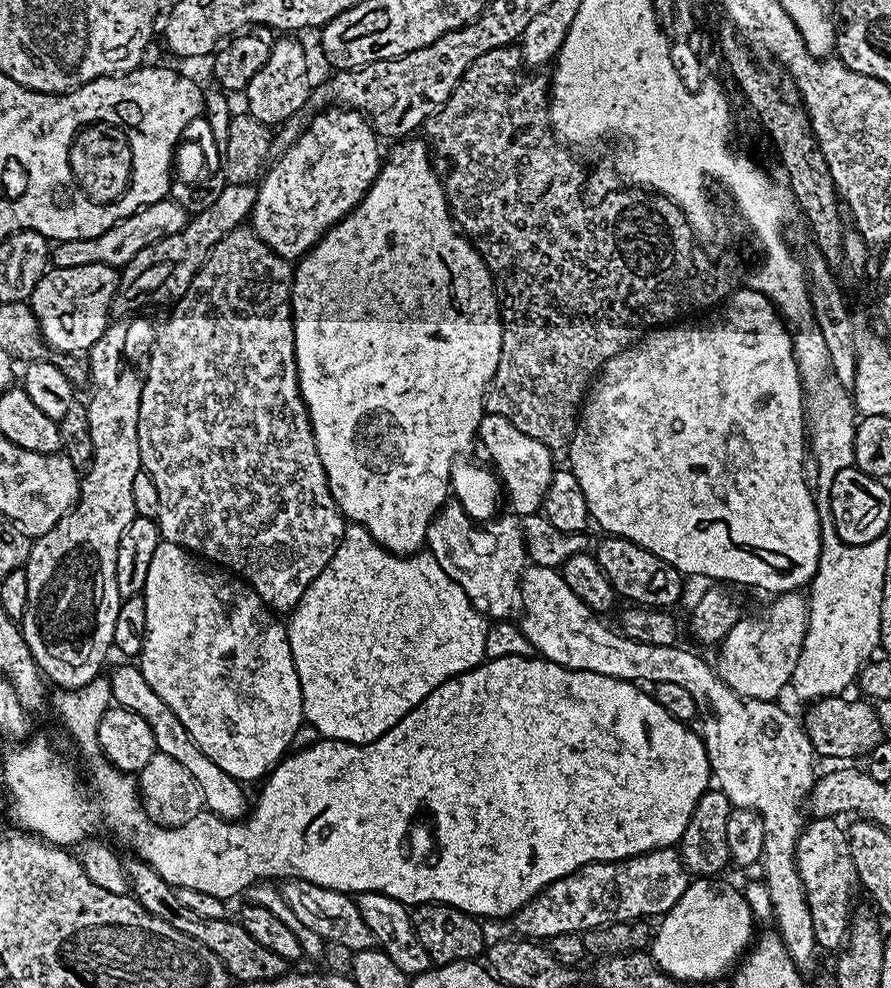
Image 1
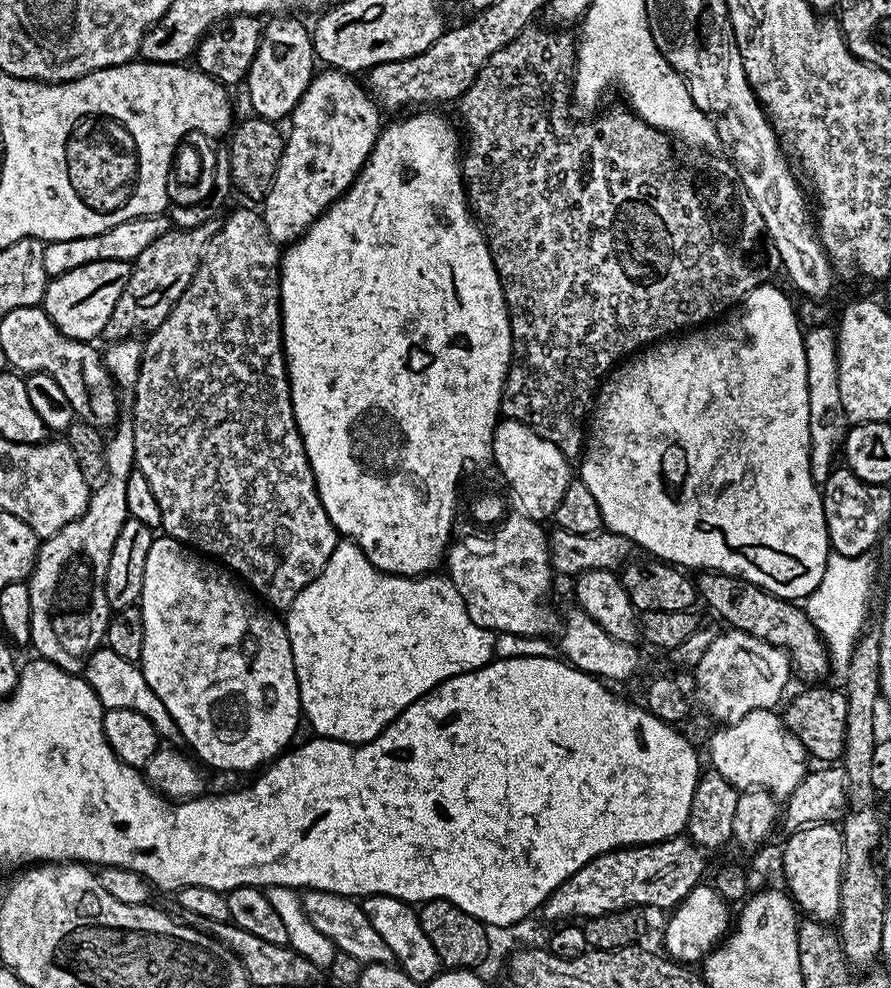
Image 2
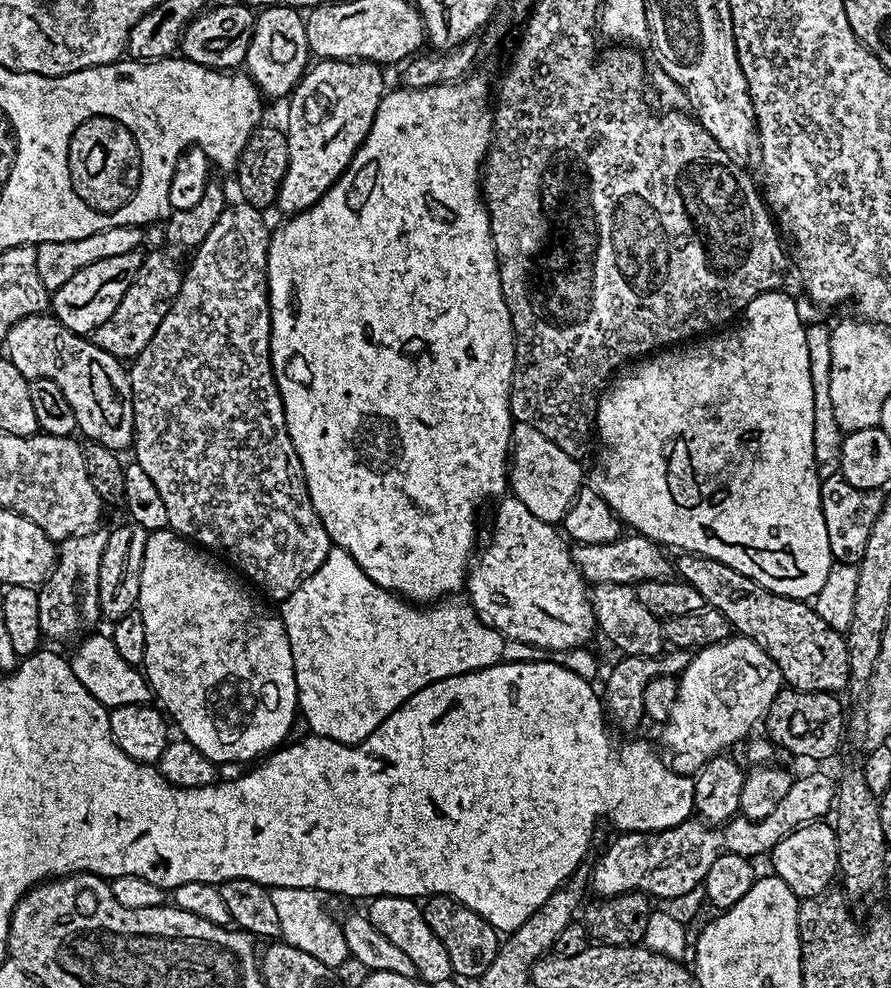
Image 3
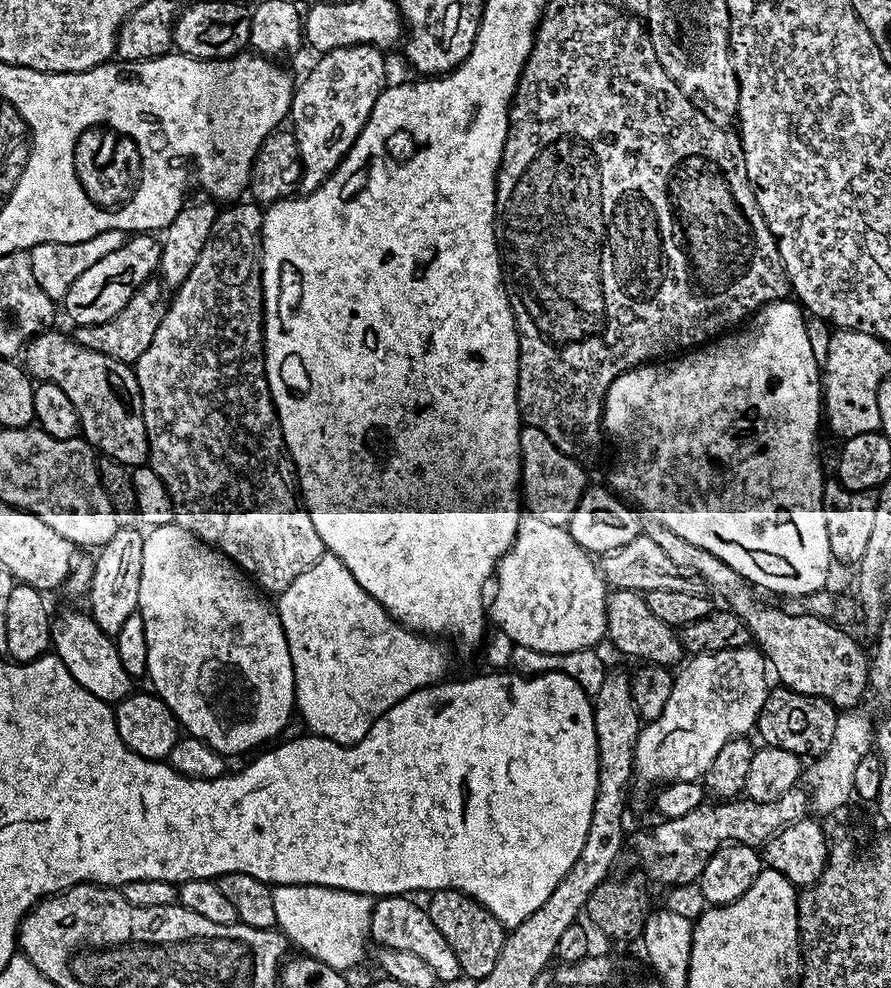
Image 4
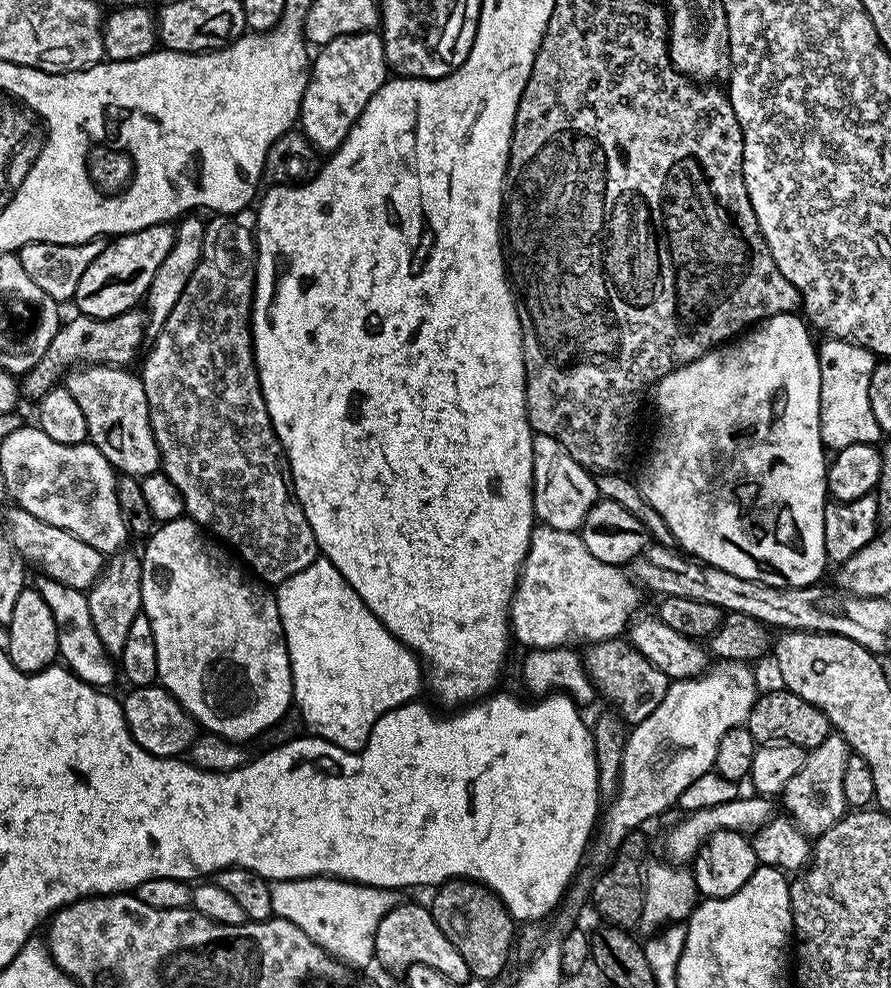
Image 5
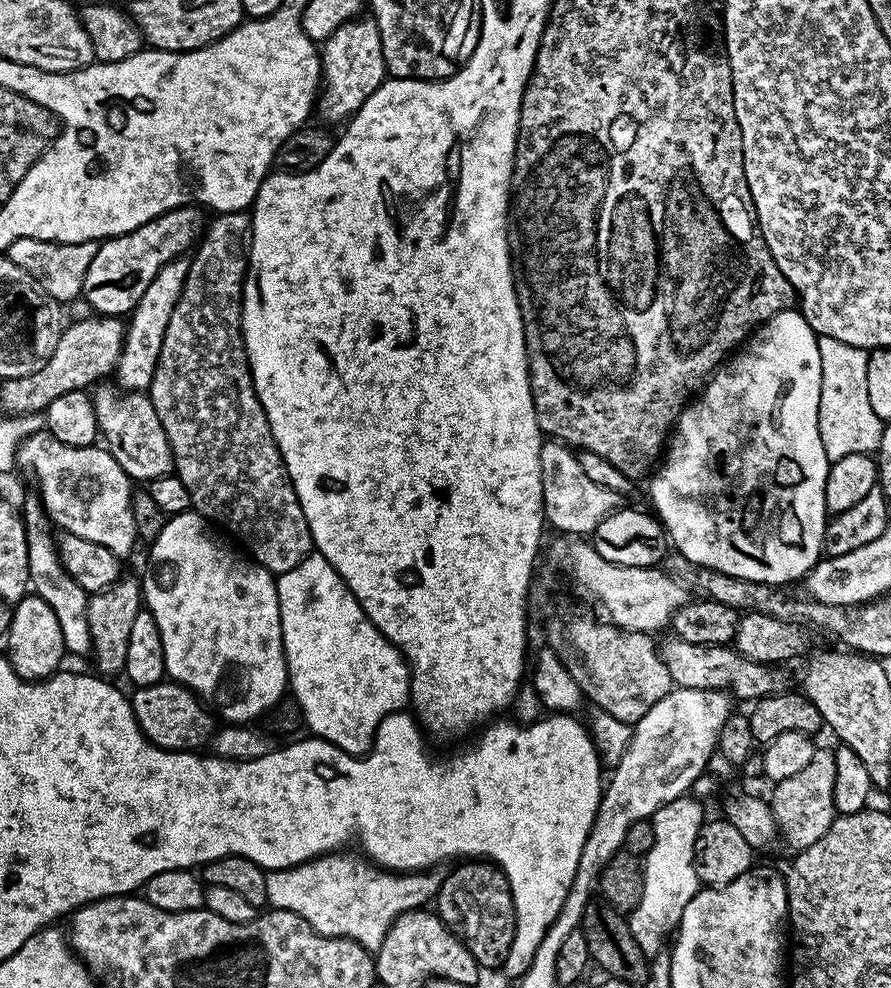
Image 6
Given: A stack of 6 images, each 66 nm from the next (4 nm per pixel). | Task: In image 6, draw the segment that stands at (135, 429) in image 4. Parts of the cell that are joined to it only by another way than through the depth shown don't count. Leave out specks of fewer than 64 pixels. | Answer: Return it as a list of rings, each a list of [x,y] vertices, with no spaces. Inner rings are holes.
[[[101,383],[90,396],[103,447],[108,449],[114,462],[118,462],[120,469],[133,482],[147,482],[169,475],[174,468],[172,451],[166,432],[162,430],[162,422],[158,422],[158,410],[154,410],[152,397],[144,392],[121,394],[109,384]]]

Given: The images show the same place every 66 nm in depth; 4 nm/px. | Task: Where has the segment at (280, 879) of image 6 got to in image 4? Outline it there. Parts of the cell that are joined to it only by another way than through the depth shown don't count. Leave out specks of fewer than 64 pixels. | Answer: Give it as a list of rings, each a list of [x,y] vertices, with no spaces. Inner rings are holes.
[[[278,884],[272,889],[274,894],[274,918],[276,928],[287,936],[291,945],[296,944],[301,953],[318,958],[318,962],[326,962],[334,970],[343,972],[350,966],[361,963],[365,959],[364,947],[370,944],[372,931],[373,897],[361,892],[338,890],[313,884]]]

